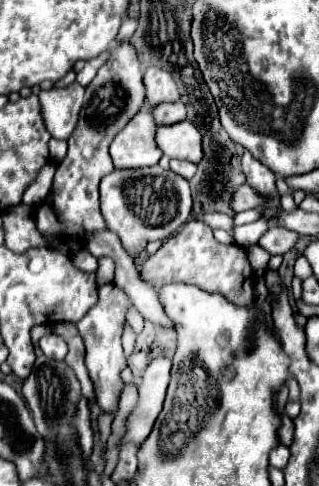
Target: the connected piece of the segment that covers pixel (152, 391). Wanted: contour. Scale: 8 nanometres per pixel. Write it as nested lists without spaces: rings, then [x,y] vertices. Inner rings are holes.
[[[154,359],[154,363],[148,365],[142,383],[138,385],[140,401],[134,413],[128,419],[128,433],[124,441],[134,441],[136,445],[142,445],[142,441],[150,435],[152,425],[162,411],[162,403],[166,397],[166,387],[170,381],[170,359]]]

